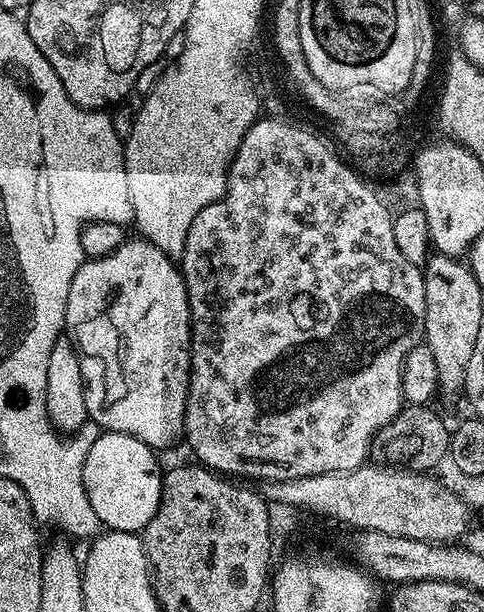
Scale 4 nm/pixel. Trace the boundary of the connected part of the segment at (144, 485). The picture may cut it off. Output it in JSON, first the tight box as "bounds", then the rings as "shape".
{"bounds":[83,432,164,534],"shape":[[[100,432],[97,443],[89,447],[83,464],[83,486],[85,495],[89,495],[89,503],[97,515],[100,526],[116,529],[126,533],[138,534],[149,523],[157,507],[163,490],[164,470],[159,469],[156,450],[150,449],[141,439],[124,433]]]}

